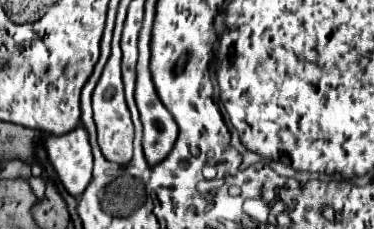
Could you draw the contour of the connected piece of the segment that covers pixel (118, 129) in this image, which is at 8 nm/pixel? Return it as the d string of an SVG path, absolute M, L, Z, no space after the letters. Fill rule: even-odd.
M114 45L112 55L104 67L104 73L92 93L92 107L94 107L94 121L98 129L98 145L104 153L104 157L112 163L126 165L132 159L132 139L134 139L134 125L130 119L130 111L124 99L124 83L122 83L122 73L120 73L120 57L122 49Z

